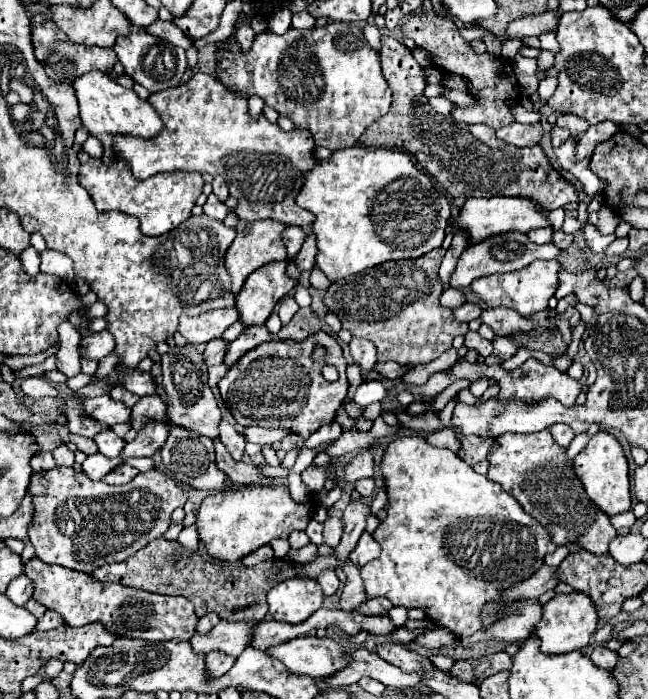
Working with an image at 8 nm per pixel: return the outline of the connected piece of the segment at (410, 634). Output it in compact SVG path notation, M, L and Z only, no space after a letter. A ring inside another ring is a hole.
M405 626L396 628L393 633L392 637L395 641L403 643L403 644L409 644L412 642L417 636L419 636L421 633L425 632L428 628L424 629L417 629L415 631L408 631Z

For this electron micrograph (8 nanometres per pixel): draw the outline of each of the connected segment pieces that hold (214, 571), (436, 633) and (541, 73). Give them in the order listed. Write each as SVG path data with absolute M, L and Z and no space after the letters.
M161 537L151 541L151 545L143 547L139 553L131 555L127 561L95 569L95 579L103 583L123 583L161 595L181 595L195 605L197 617L213 611L225 621L261 621L269 611L265 599L269 589L285 579L297 577L301 573L301 567L303 565L293 565L293 561L289 559L271 559L255 567L239 565L239 561L225 563L213 557L205 557L199 551L189 553L179 541L167 541Z
M435 627L433 631L427 631L427 633L423 633L421 637L417 637L415 643L423 645L423 647L427 647L427 649L439 649L439 647L443 647L443 645L461 645L461 639L455 639L449 629Z
M541 51L539 59L537 59L537 77L545 79L545 75L547 75L545 71L549 71L553 67L553 63L555 63L553 53L551 51Z

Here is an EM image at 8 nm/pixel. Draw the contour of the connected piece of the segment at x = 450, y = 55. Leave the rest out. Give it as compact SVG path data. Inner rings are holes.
M429 11L423 15L413 15L413 17L405 19L401 25L401 33L405 37L411 37L417 43L417 47L425 49L431 55L433 67L437 67L439 71L443 71L447 75L459 75L459 77L467 79L467 93L473 95L475 102L467 107L454 106L451 117L457 123L467 123L467 125L485 123L491 129L501 129L515 121L509 105L521 97L521 91L519 91L519 83L517 83L511 61L507 61L503 57L493 57L489 53L477 55L469 47L469 43L459 35L455 23L449 17L445 17L445 19L437 17L435 11Z

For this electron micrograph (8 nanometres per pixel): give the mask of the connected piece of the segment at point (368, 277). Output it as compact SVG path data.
M439 247L419 259L387 261L367 273L347 277L347 281L335 281L325 291L323 303L341 319L343 329L349 329L353 337L375 343L379 361L425 365L451 349L457 335L469 331L467 323L453 319L453 309L439 303L439 297L445 291L439 279L439 265L445 251L445 247Z

